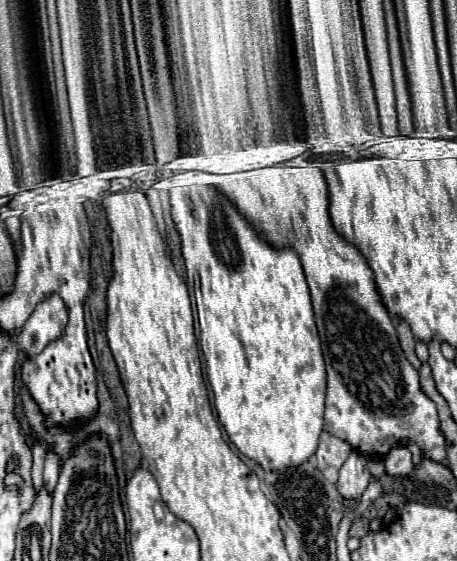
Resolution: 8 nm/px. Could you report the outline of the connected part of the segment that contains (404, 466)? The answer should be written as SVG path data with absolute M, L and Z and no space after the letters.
M405 445L391 449L389 455L385 457L385 467L387 467L389 475L395 475L395 477L409 475L413 471L413 461L411 461L409 449Z

